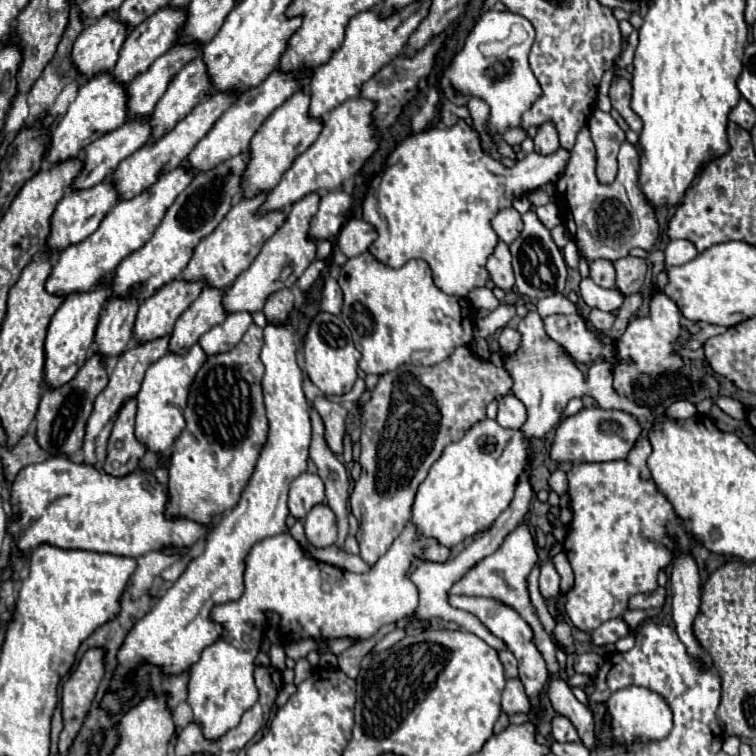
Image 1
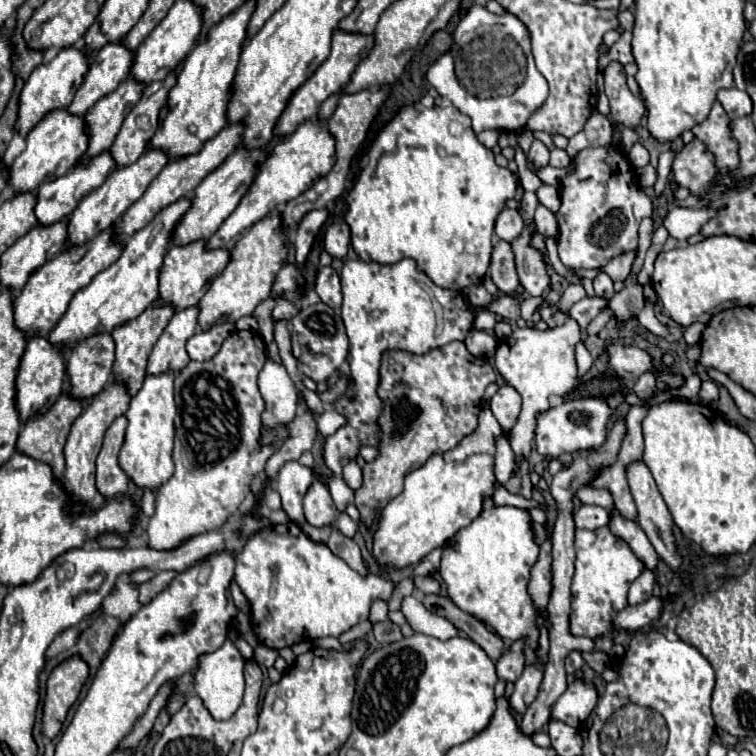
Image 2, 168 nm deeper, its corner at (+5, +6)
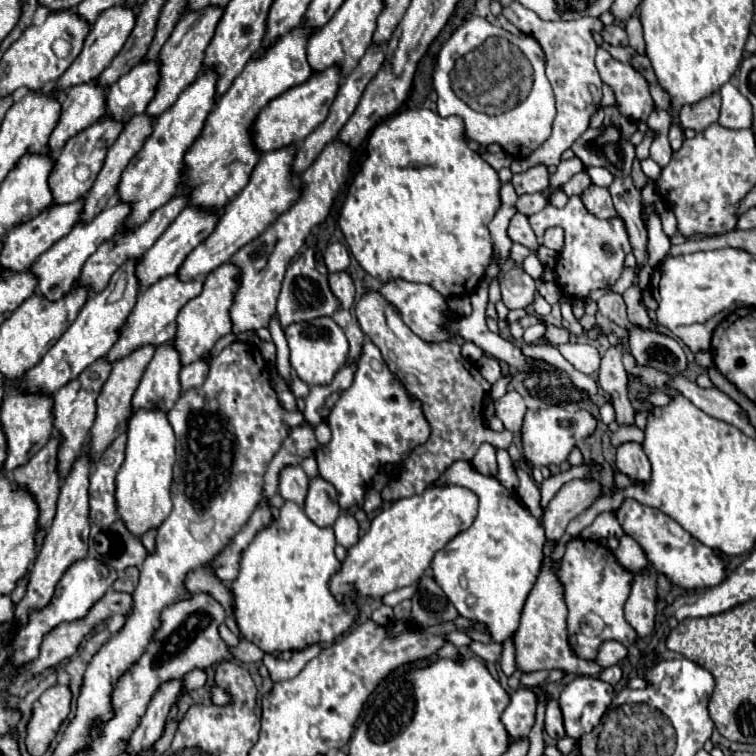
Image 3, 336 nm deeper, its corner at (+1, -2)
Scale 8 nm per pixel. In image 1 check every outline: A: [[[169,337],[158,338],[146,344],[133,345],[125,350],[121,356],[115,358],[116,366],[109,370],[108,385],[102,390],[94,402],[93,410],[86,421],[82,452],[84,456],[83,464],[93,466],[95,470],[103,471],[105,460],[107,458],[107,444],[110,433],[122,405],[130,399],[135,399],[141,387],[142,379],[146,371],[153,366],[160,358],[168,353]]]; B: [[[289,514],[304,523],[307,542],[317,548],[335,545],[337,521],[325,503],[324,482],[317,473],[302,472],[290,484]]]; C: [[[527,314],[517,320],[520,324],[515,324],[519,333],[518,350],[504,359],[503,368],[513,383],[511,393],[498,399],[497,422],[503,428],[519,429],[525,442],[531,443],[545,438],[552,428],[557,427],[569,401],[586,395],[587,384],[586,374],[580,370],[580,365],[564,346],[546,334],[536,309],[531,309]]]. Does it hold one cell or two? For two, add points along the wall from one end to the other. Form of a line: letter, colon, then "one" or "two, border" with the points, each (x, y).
A: one
B: two, border (324, 503), (316, 503), (305, 515), (304, 523)
C: two, border (511, 393), (523, 403), (526, 409), (526, 418), (519, 429)

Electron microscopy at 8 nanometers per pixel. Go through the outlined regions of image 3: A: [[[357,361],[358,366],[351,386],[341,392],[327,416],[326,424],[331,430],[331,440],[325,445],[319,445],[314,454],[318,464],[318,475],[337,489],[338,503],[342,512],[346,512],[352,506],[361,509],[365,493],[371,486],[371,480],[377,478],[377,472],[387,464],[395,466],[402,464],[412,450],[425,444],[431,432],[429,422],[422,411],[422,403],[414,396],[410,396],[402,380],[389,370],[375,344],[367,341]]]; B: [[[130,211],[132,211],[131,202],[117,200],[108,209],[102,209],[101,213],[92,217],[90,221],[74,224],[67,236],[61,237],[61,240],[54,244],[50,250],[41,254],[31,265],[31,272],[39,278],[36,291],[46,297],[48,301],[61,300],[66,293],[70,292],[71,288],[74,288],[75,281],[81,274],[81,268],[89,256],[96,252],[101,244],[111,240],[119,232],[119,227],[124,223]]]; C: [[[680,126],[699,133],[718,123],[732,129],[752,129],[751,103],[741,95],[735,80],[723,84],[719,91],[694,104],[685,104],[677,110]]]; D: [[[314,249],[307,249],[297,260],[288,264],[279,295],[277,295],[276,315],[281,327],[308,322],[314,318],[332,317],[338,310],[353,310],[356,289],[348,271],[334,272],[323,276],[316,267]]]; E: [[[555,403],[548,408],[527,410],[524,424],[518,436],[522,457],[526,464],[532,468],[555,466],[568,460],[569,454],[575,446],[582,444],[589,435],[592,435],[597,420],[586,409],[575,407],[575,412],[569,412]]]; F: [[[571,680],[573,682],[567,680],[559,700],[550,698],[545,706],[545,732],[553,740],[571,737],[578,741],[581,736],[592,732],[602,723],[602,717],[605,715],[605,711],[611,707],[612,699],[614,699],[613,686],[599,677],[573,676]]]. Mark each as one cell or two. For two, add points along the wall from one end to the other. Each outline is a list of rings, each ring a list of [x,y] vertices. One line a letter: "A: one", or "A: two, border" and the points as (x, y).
A: one
B: one
C: two, border (718, 91), (721, 102), (716, 119), (717, 122)
D: two, border (328, 276), (328, 286), (342, 308)
E: one
F: two, border (558, 700), (562, 718), (566, 736)

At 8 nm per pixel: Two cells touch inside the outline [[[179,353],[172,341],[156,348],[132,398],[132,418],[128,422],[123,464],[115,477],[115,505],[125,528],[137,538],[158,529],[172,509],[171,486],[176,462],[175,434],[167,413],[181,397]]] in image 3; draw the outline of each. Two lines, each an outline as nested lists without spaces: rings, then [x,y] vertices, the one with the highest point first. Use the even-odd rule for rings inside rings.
[[[172,341],[156,348],[155,354],[147,365],[141,382],[132,398],[132,413],[137,409],[162,409],[169,413],[181,397],[179,353]]]
[[[137,409],[128,422],[123,464],[115,477],[115,505],[125,528],[137,538],[158,529],[172,509],[171,486],[176,462],[175,434],[162,409]]]

